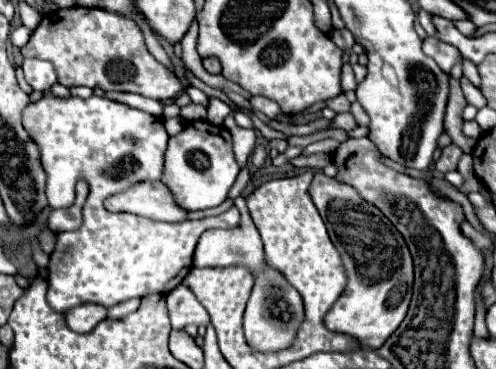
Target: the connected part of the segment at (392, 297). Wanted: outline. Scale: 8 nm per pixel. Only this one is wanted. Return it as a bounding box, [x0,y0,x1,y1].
[310,172,414,350]

